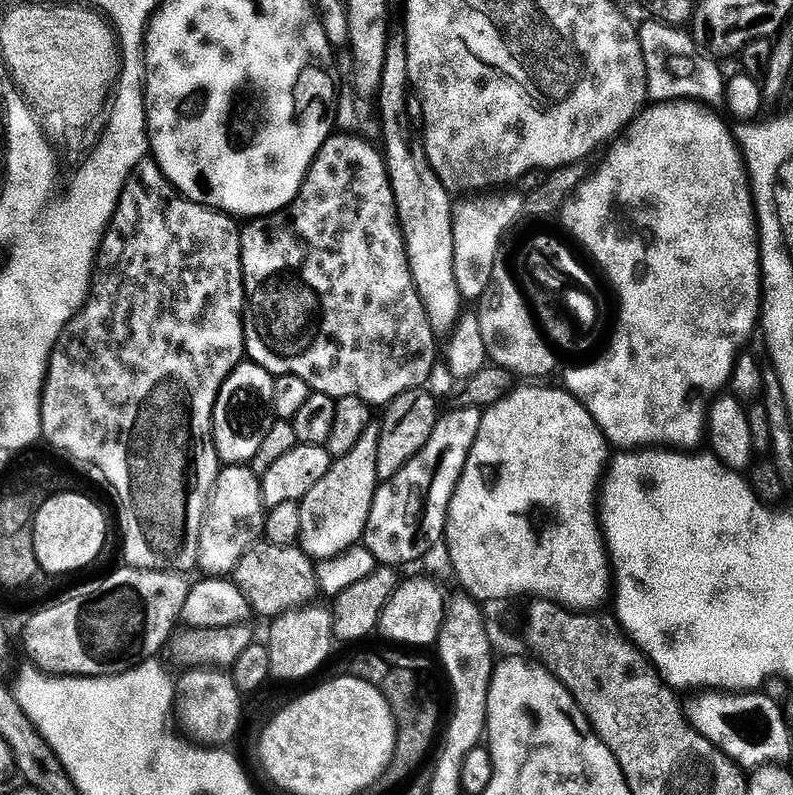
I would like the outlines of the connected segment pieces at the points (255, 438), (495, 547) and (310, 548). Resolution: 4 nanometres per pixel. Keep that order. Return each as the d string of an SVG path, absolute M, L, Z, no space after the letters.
M241 362L226 378L212 419L212 436L216 439L216 448L225 465L247 465L261 449L266 434L277 421L274 410L275 381L276 377L265 368L251 362Z
M513 387L508 395L502 397L495 406L487 409L482 418L482 426L478 430L478 438L466 458L466 466L460 475L458 486L452 495L448 507L448 527L446 529L446 545L448 556L452 559L452 568L465 588L467 595L477 602L488 600L511 601L511 596L520 596L523 592L533 592L536 598L555 600L557 604L573 610L596 610L604 599L609 599L610 589L614 584L614 572L610 567L608 545L602 531L602 520L598 515L598 493L606 475L609 463L610 445L604 432L596 425L596 419L587 408L563 387L557 388L520 388Z
M373 426L358 438L358 446L350 454L333 459L332 468L299 501L302 510L302 530L298 541L299 547L313 561L332 559L342 555L348 548L359 545L364 538L364 531L370 518L372 503L378 487L378 446L379 427Z

